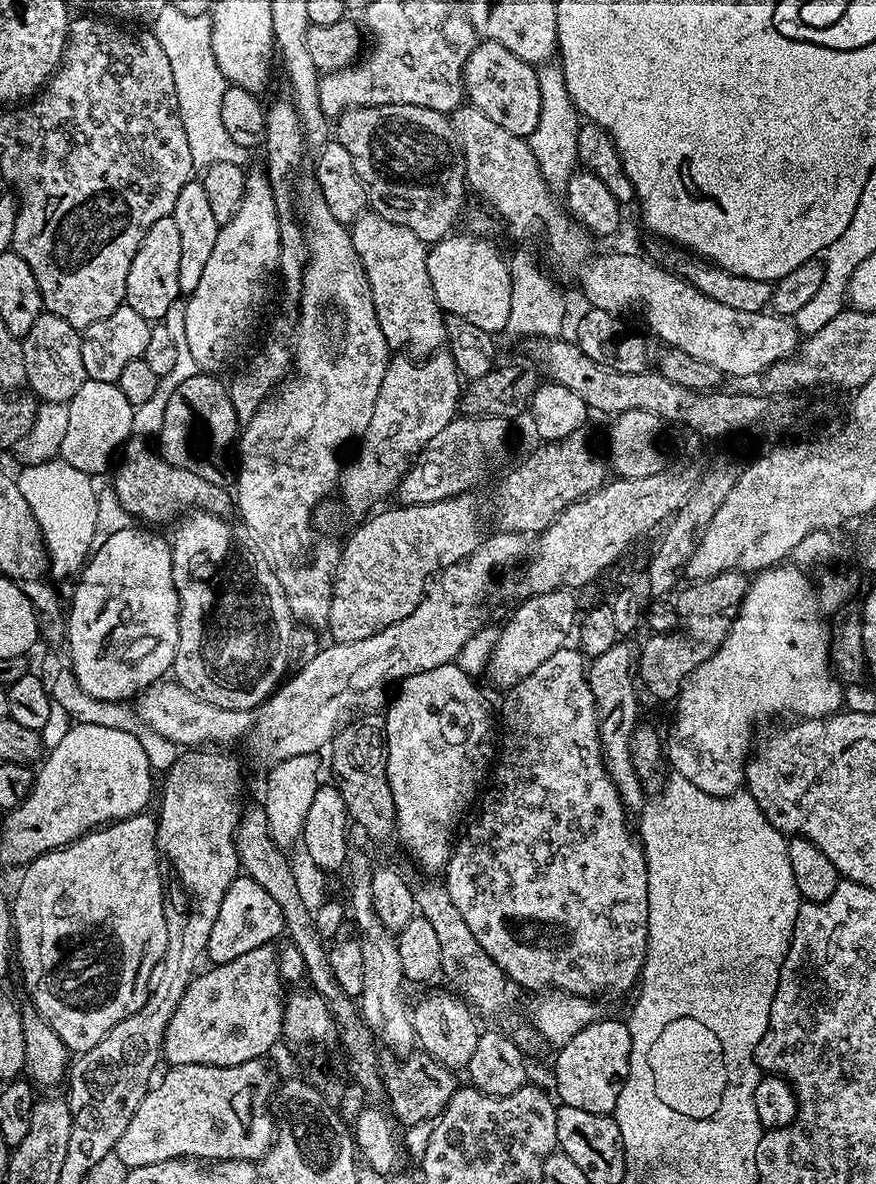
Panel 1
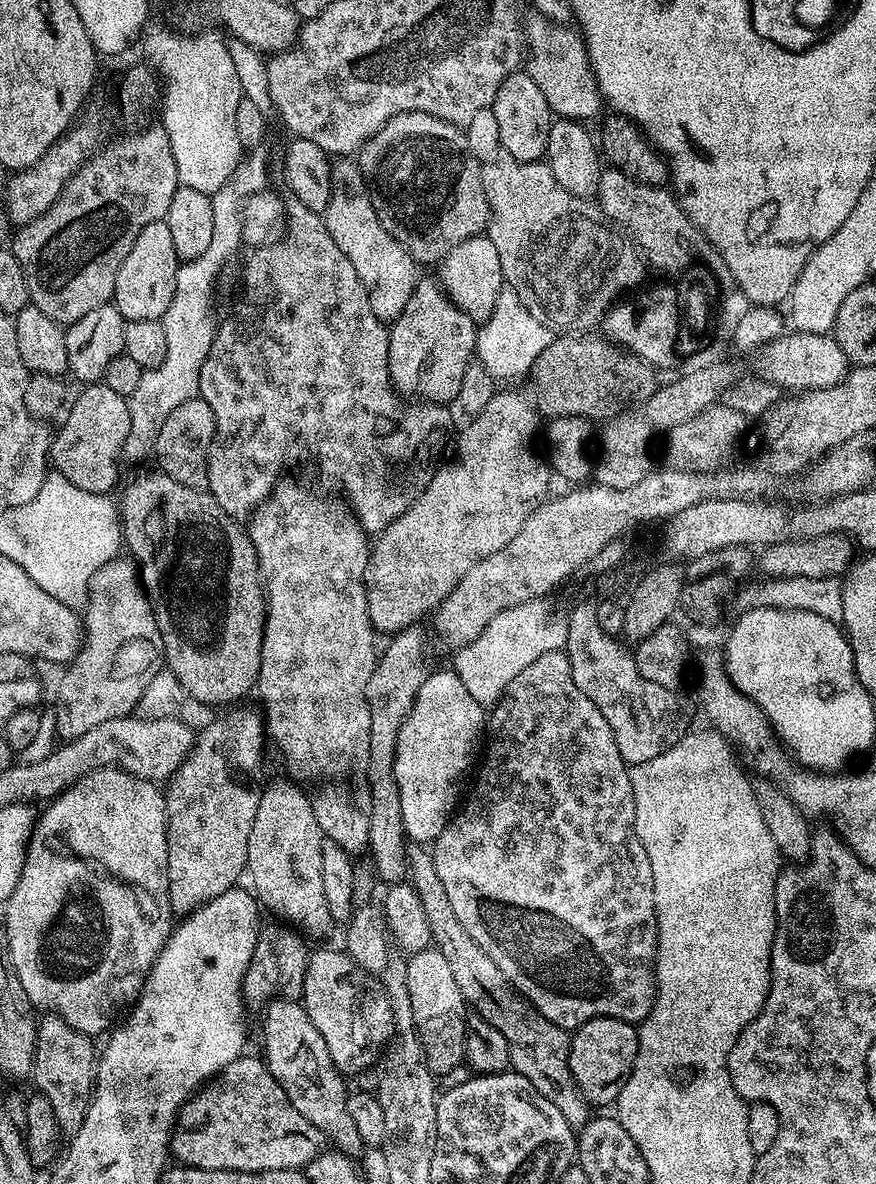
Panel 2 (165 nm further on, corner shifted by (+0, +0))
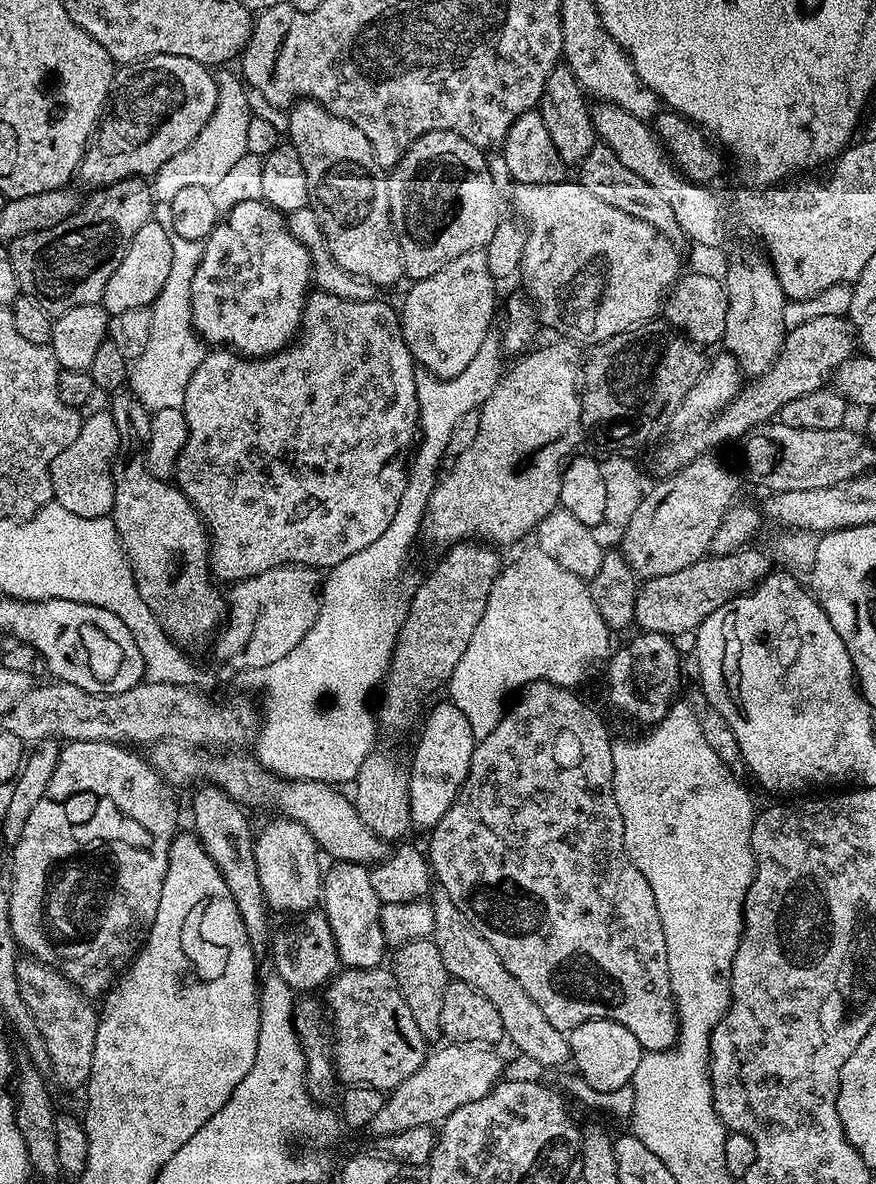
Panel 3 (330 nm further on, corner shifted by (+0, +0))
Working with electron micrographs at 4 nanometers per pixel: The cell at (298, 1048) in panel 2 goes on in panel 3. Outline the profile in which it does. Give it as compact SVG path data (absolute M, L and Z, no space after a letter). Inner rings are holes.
M200 786L192 796L192 824L195 835L200 837L206 854L218 866L230 894L242 914L246 926L248 941L252 951L257 954L267 953L270 948L270 931L268 932L269 907L263 896L261 879L258 878L258 864L255 862L254 830L248 825L249 813L235 800L231 800L223 788Z

